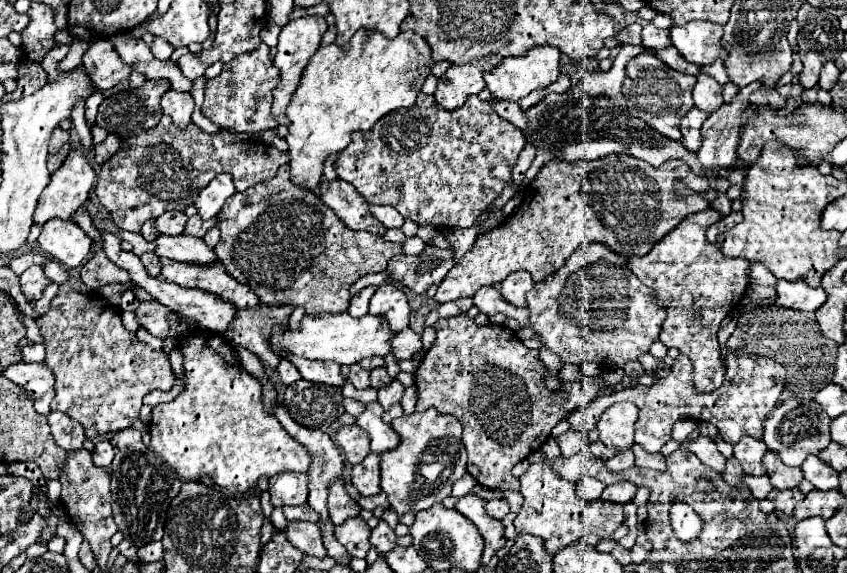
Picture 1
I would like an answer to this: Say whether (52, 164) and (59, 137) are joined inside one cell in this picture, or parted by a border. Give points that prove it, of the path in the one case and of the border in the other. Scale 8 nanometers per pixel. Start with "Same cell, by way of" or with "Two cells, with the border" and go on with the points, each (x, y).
Two cells, with the border (50, 155), (57, 154), (57, 152), (60, 152), (60, 149), (62, 149), (62, 147), (66, 143), (70, 143)

